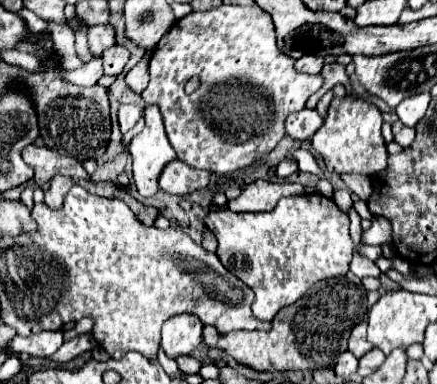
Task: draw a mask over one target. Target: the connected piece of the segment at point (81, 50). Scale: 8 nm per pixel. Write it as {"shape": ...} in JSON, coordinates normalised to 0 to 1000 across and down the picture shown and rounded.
{"shape":[[[197,70],[174,76],[174,138],[188,159],[206,159],[211,138],[201,133],[201,96],[197,96]]]}

